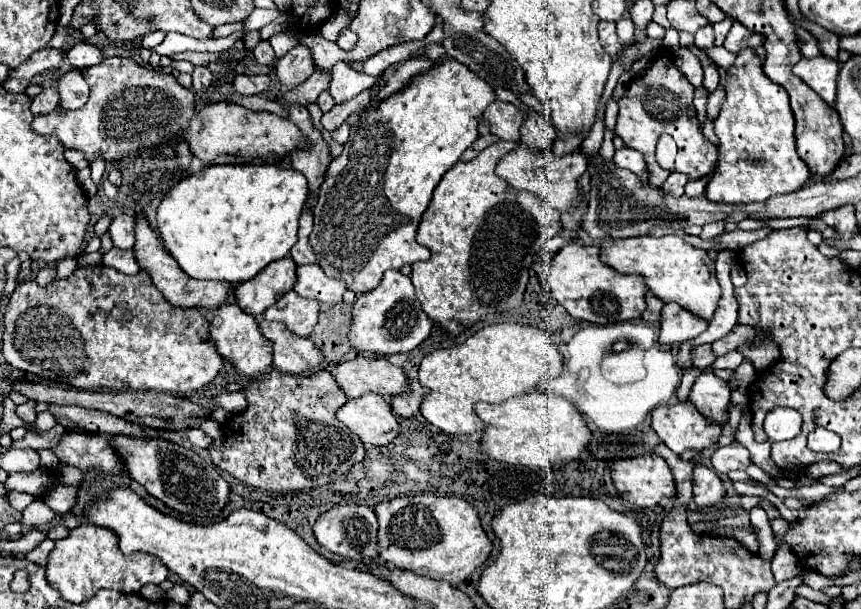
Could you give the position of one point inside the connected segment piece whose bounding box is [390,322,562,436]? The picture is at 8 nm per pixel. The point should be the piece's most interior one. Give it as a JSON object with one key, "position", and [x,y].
{"position":[505,360]}

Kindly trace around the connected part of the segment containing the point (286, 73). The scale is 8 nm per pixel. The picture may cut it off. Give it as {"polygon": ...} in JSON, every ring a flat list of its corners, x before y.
{"polygon":[[304,44,294,46,284,58,276,62,276,72,278,72,278,80,284,86,294,86,308,80,310,74,314,72,314,58,310,48]]}

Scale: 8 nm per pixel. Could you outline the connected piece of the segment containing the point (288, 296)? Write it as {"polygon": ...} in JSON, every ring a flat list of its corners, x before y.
{"polygon":[[294,290,286,292,274,306,270,306,262,318,268,322,284,322,286,330,308,338,318,322,318,308,316,300,308,300,298,296]]}

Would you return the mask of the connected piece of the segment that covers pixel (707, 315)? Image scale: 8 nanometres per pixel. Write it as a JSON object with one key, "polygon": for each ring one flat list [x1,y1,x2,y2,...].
{"polygon":[[638,236,626,240,610,240,600,242,602,258,608,266,624,274,640,274,646,278,646,286,664,302,676,302,684,306,684,310,712,322,714,312,718,308,718,300,722,298,722,288,718,284,718,276,714,272,714,260,706,250,692,248,684,240,676,236]]}

